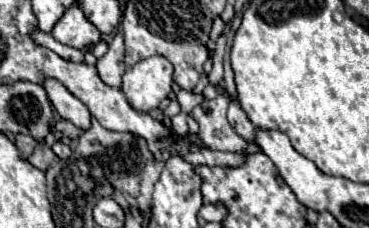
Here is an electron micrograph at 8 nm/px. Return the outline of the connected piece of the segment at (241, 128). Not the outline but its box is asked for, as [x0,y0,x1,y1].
[227,99,256,142]

